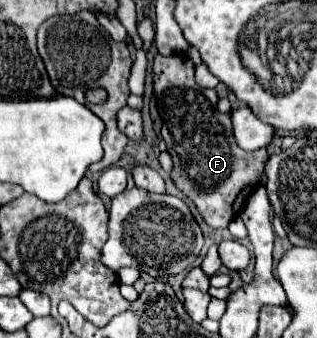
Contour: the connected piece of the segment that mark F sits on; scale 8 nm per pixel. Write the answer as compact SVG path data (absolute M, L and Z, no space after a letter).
M156 54L152 70L156 106L162 118L162 138L174 160L172 180L198 206L212 228L226 228L258 186L258 176L264 170L268 154L266 150L242 150L234 142L230 116L218 114L216 90L196 84L194 64L186 54Z

